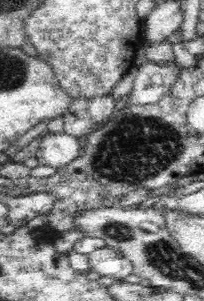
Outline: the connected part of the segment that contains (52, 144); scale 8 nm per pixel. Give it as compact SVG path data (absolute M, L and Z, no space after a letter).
M47 132L43 134L43 143L37 151L40 165L60 168L71 163L82 150L82 139L67 133Z

